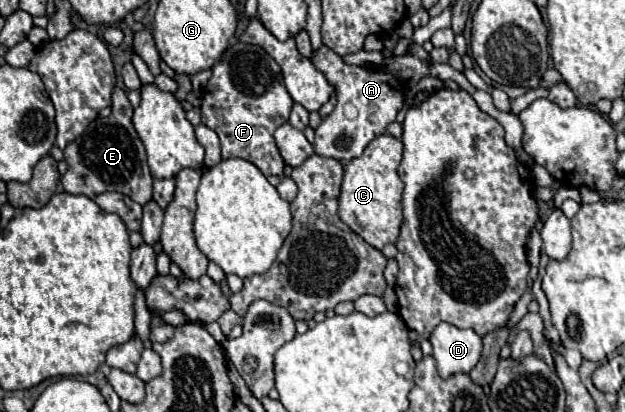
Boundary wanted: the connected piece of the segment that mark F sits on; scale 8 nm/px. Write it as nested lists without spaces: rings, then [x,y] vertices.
[[[235,42],[219,62],[213,64],[213,76],[203,90],[203,124],[217,132],[223,158],[243,158],[253,162],[265,176],[283,176],[283,158],[273,140],[275,128],[289,120],[293,100],[281,80],[279,64],[259,46]]]

